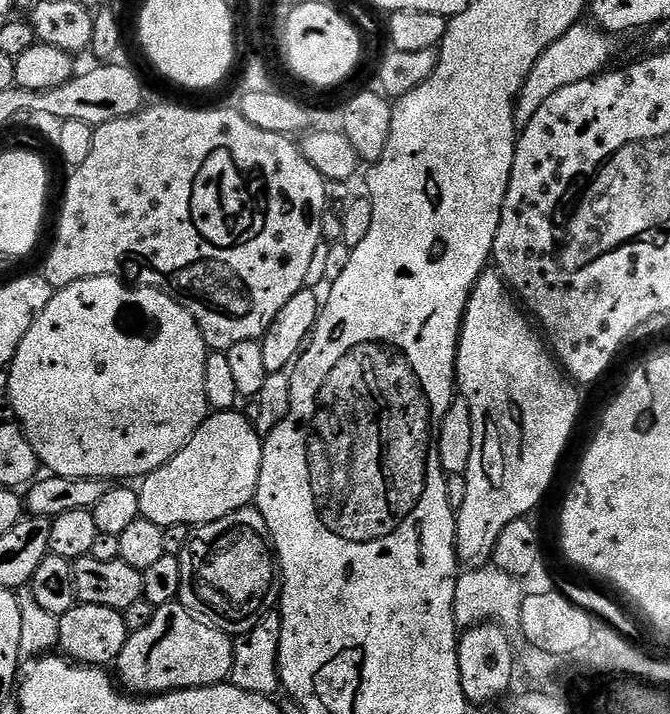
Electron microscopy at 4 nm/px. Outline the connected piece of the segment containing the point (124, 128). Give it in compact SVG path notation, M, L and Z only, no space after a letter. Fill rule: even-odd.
M150 104L141 107L133 116L95 125L94 146L90 146L90 155L86 162L82 162L82 166L71 173L72 177L68 180L64 205L60 208L60 225L56 228L56 241L42 268L42 275L54 290L99 276L113 276L115 280L125 281L132 286L157 288L190 310L194 322L198 322L202 330L202 338L214 352L227 352L230 346L238 342L263 341L274 318L278 318L278 310L282 310L282 306L286 306L294 294L305 291L307 284L304 283L312 272L316 251L324 240L322 218L330 208L324 176L314 170L311 162L304 157L303 147L297 141L295 144L292 136L250 126L250 122L246 122L244 115L235 107L199 112L196 108L183 108L180 104Z

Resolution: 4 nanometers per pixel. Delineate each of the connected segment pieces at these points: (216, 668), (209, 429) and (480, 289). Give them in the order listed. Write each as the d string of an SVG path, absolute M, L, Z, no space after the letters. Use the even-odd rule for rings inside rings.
M163 604L150 618L149 625L129 635L114 672L118 680L120 675L123 691L140 698L180 692L183 688L209 688L231 677L233 643L229 633L195 616L183 604Z
M240 410L226 412L213 411L202 426L186 442L186 446L168 464L143 477L139 481L140 515L145 520L154 522L159 528L165 529L175 524L199 526L209 524L218 518L226 518L226 514L249 507L256 499L256 487L262 470L262 454L264 440L256 431L256 425L240 413Z
M483 272L472 287L456 351L456 386L459 395L470 406L474 426L474 450L470 454L470 466L464 473L466 502L462 502L456 512L456 558L465 569L489 567L498 534L502 534L510 522L525 519L532 514L528 512L539 506L540 499L547 494L556 476L556 467L568 448L568 439L580 416L577 385L554 359L541 333L530 320L528 325L527 319L529 317L522 311L499 272Z

